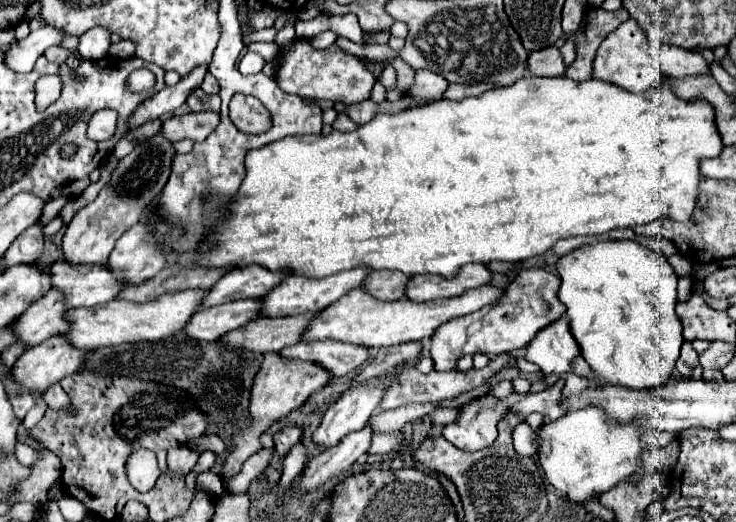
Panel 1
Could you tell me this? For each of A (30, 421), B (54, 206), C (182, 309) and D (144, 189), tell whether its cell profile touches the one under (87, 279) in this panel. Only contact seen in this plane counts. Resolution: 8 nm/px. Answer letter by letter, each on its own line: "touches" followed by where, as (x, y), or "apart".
A: apart
B: apart
C: touches (92, 306)
D: touches (82, 265)

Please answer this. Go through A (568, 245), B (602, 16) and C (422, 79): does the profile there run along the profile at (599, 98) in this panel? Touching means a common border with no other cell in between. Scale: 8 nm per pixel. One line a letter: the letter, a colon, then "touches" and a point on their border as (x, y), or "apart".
A: touches (576, 236)
B: touches (577, 80)
C: touches (432, 100)

